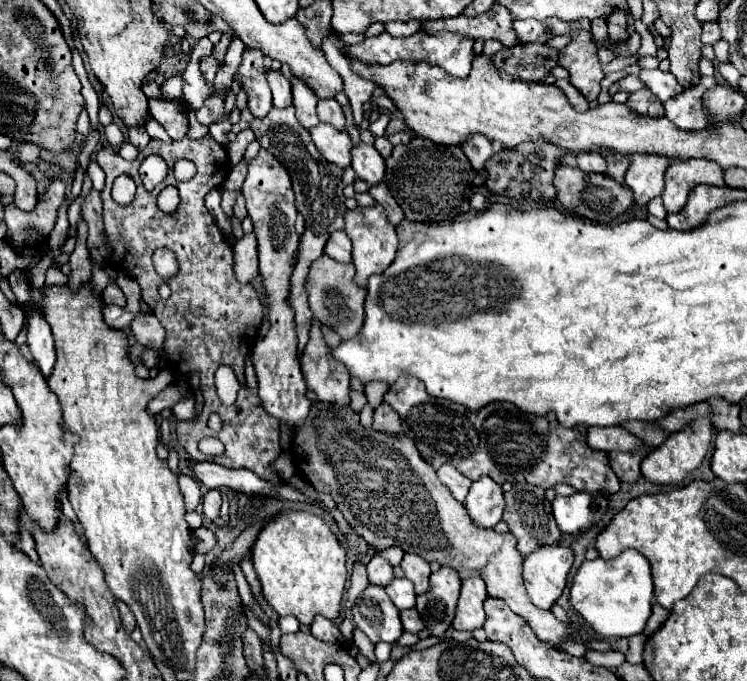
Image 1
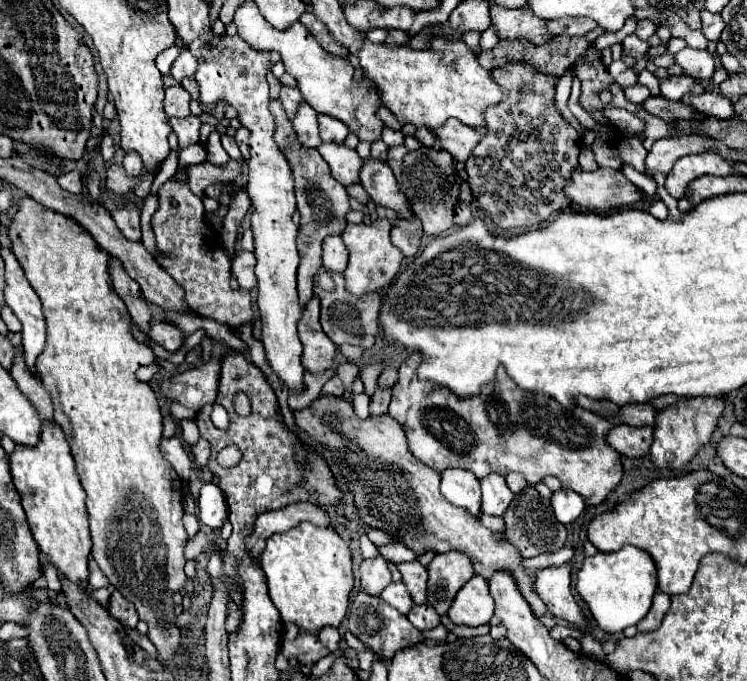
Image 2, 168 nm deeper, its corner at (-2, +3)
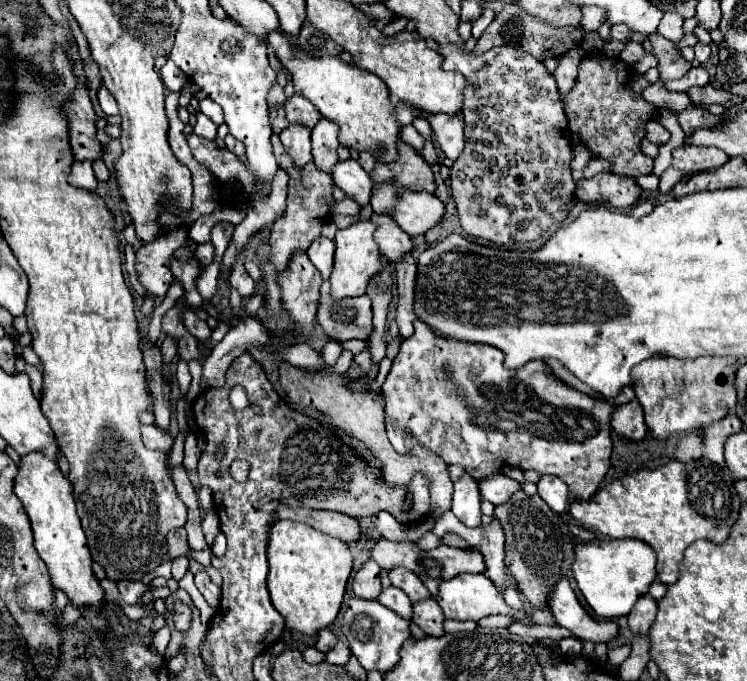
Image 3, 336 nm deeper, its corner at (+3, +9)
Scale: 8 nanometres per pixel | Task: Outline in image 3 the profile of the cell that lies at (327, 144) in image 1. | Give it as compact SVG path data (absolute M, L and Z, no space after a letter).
M358 161L336 163L336 167L332 171L332 179L346 193L346 197L354 199L360 207L370 203L374 185L368 179L368 173L358 165Z

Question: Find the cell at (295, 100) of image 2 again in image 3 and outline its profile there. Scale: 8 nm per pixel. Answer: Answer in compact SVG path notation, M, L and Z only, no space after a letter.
M294 95L286 101L286 119L290 123L298 123L298 125L306 125L306 127L314 127L322 115L320 111L302 95Z

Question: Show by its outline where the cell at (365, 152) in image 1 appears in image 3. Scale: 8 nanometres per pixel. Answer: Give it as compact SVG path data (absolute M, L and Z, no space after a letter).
M394 183L374 187L370 205L374 213L390 213L398 227L410 237L424 235L428 229L438 225L446 211L444 203L436 195L400 191Z

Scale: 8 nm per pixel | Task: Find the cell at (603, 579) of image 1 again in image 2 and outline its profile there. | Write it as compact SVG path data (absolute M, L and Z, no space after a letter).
M627 545L613 553L597 553L583 561L583 567L577 573L577 593L587 603L597 625L607 633L621 633L629 625L637 625L649 611L651 599L657 591L657 575L655 575L653 559L633 547Z

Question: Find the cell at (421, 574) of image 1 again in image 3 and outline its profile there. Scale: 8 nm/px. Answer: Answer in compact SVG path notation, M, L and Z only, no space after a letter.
M404 567L392 569L392 571L388 573L388 577L390 577L390 583L392 583L394 587L402 589L402 591L410 597L412 603L432 597L430 591L424 587L424 583L422 583L412 571L408 571L408 569L404 569Z

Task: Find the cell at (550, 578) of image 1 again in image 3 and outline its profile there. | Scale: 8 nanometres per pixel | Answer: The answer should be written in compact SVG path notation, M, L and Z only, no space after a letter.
M560 579L550 595L550 611L556 625L566 627L574 637L592 643L610 643L618 635L616 621L596 621L578 603L568 579Z

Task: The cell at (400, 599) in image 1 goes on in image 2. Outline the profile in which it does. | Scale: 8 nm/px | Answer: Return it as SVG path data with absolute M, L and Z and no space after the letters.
M403 581L391 583L391 585L381 593L381 597L383 597L391 607L395 607L397 611L401 611L403 615L407 615L409 609L413 607L413 599L411 599L411 595L409 595L409 591L407 591L407 587L405 587Z

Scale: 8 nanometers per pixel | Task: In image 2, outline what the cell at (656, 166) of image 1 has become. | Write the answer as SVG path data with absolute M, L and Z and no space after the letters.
M663 137L653 143L651 151L645 157L645 175L649 177L653 177L655 173L667 175L675 161L681 159L683 155L701 153L707 149L719 151L725 159L731 157L729 147L721 145L719 141L709 141L709 137L705 137L705 141L701 141L699 137Z

